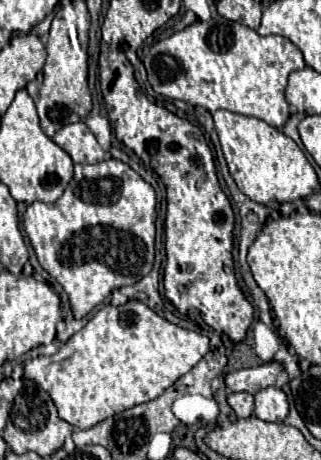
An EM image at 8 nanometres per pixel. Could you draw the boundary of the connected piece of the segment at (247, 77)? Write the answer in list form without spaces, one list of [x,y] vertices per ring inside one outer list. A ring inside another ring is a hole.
[[[221,16],[195,22],[173,36],[159,40],[145,56],[145,70],[153,90],[165,98],[183,100],[209,112],[229,110],[253,116],[281,130],[289,120],[285,100],[287,78],[293,70],[305,68],[303,54],[283,36],[259,36],[255,30],[229,22]]]

